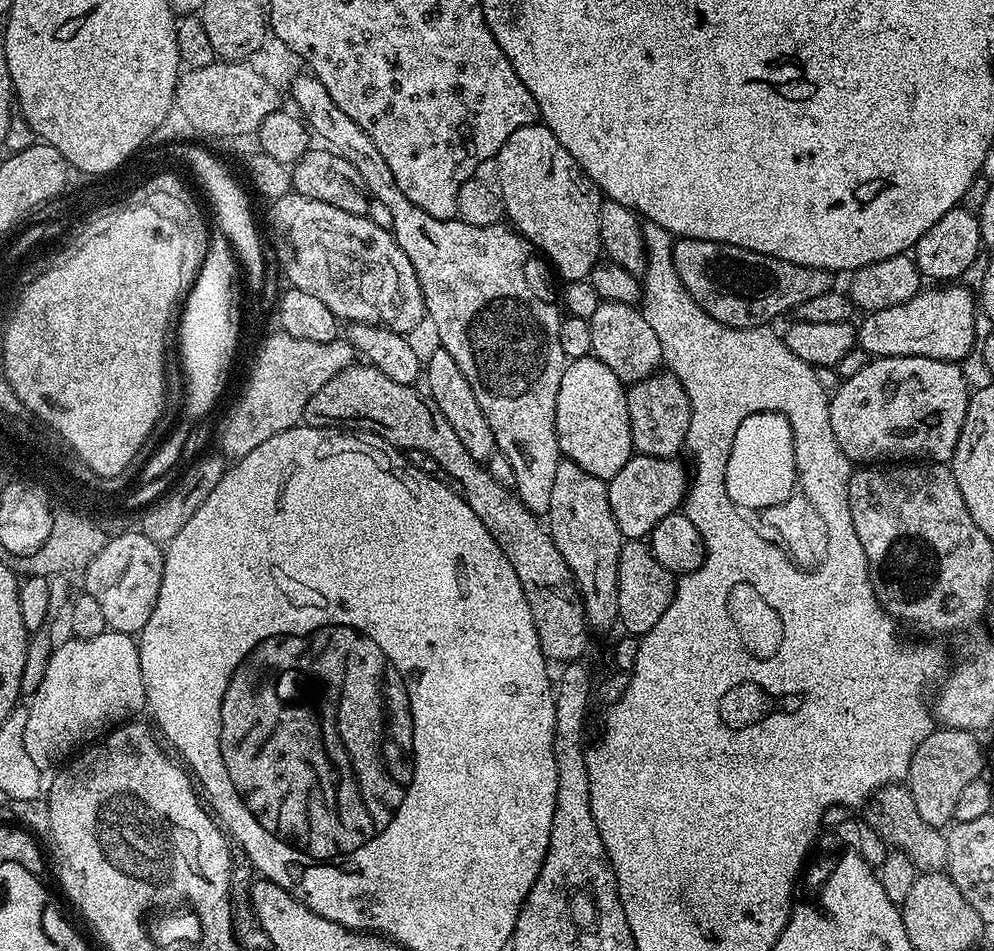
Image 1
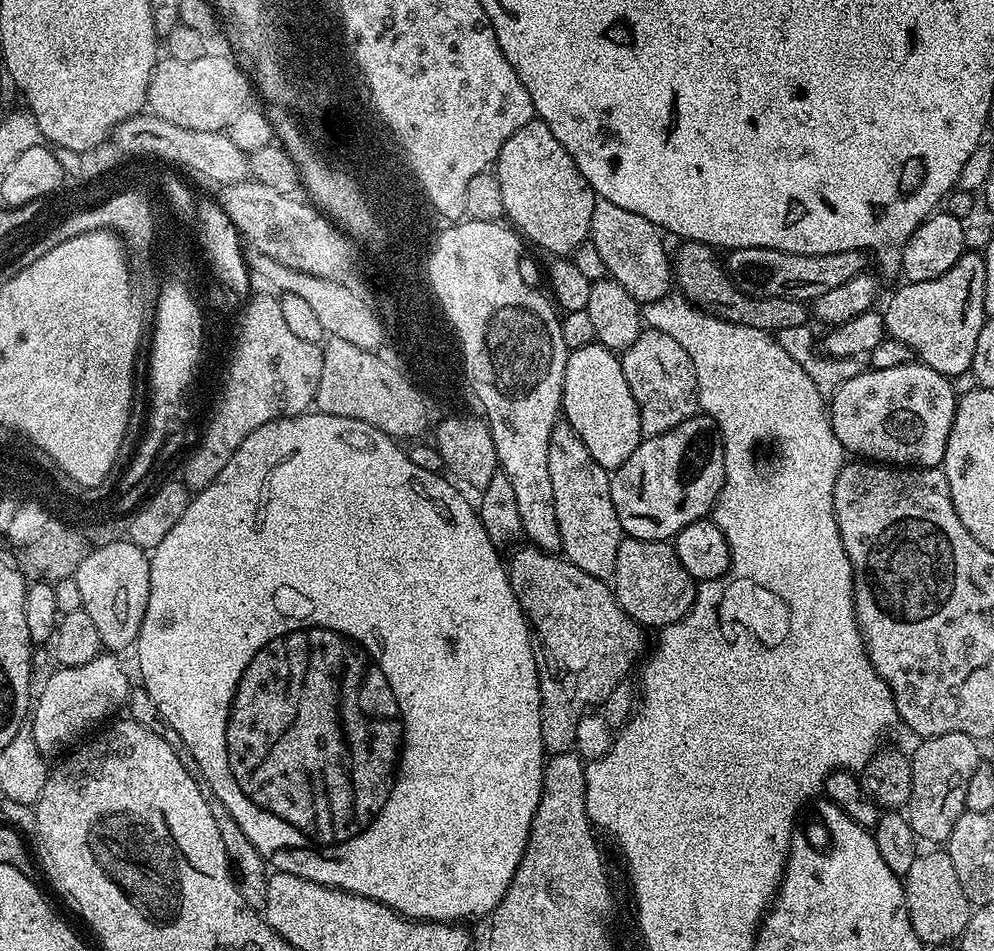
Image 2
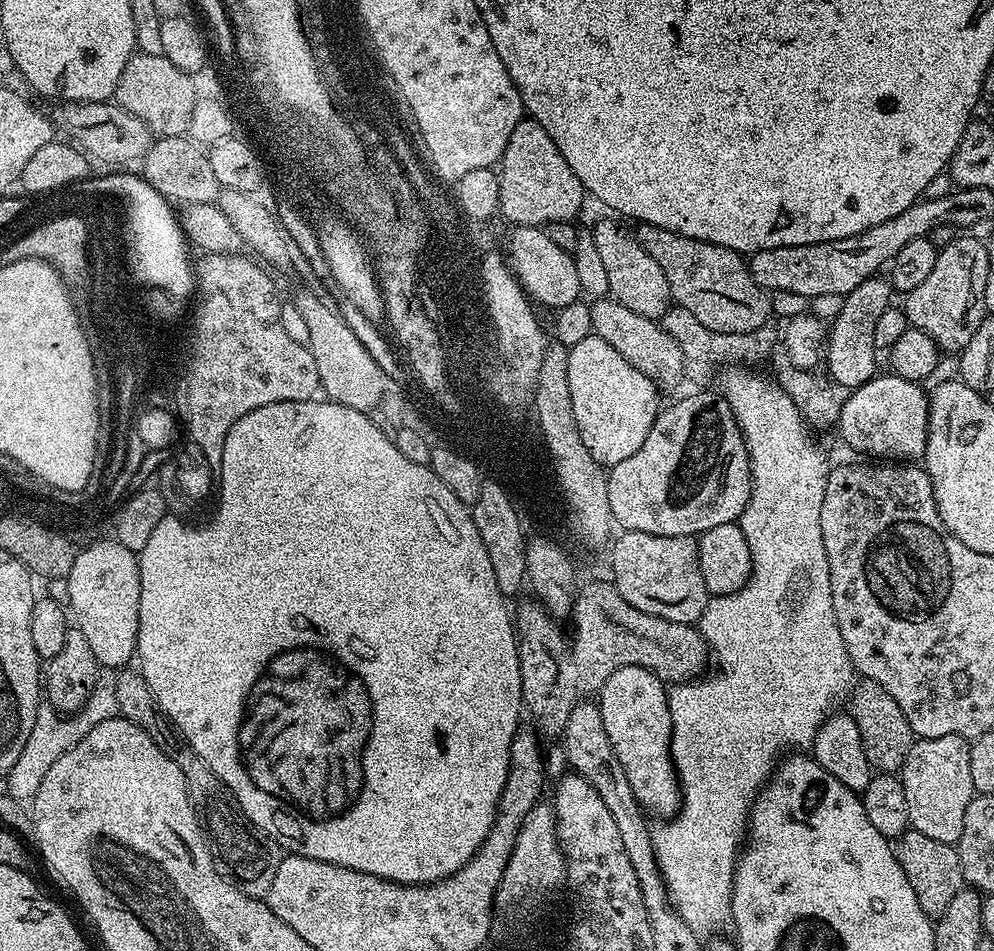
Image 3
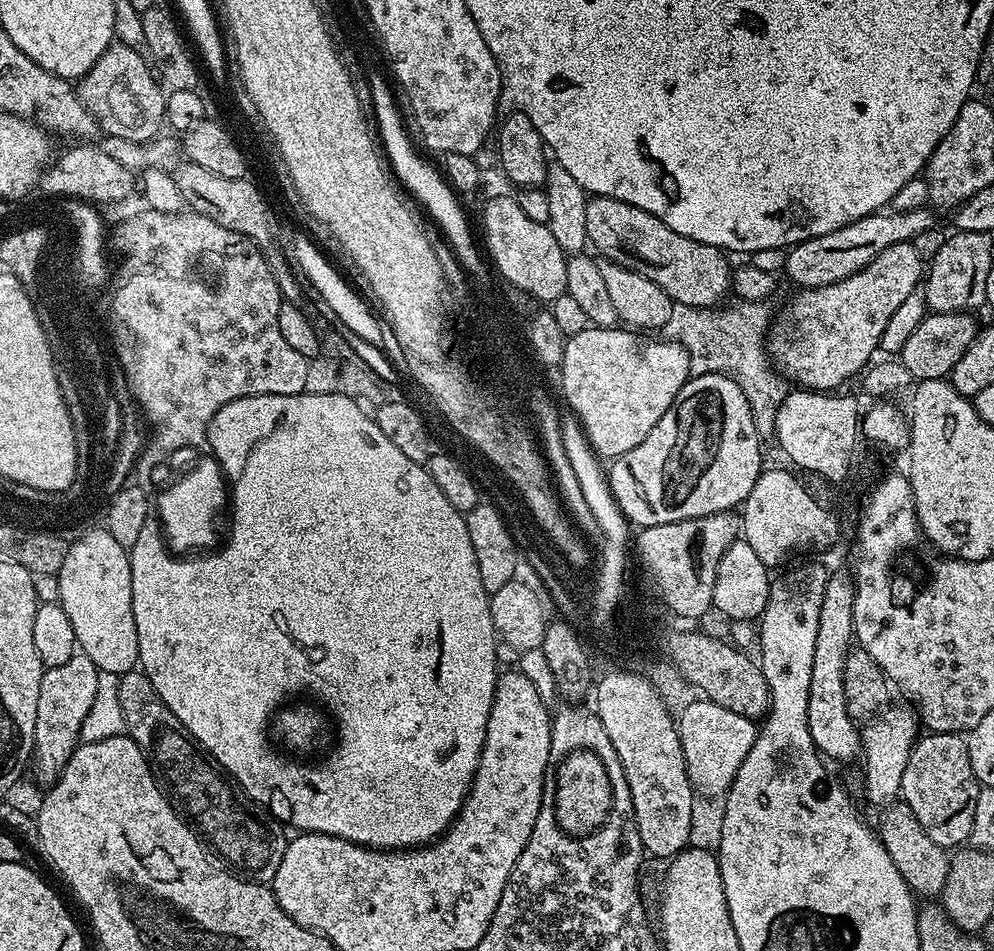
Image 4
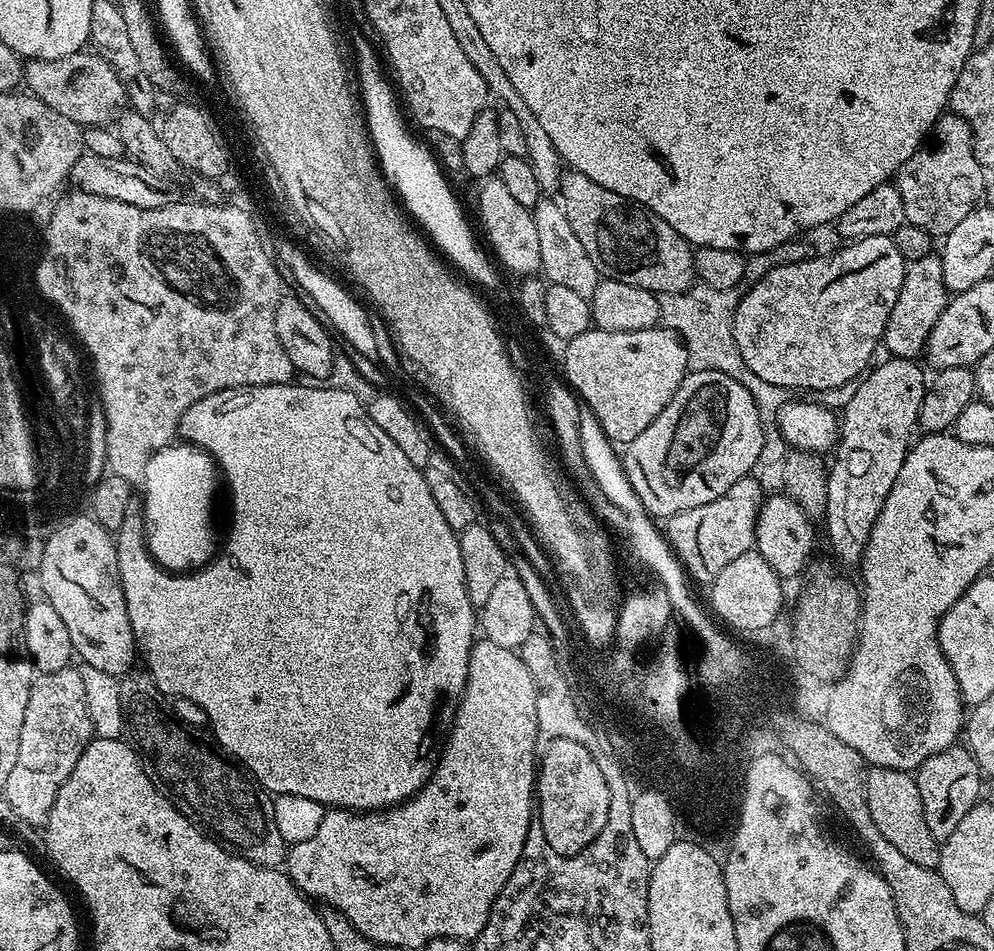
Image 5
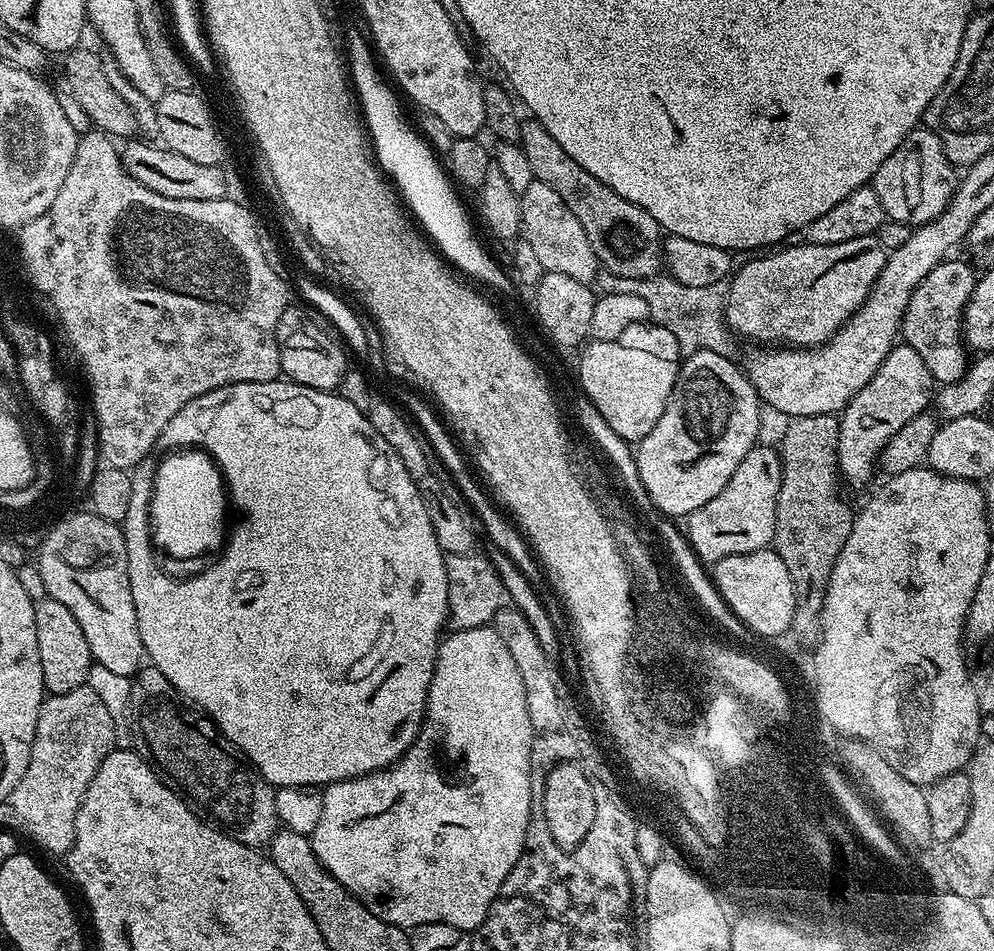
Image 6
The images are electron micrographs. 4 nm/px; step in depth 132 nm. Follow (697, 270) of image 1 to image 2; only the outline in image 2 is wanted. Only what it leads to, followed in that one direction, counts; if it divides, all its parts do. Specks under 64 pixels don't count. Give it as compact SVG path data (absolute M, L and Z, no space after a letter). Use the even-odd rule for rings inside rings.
M734 248L727 253L726 271L733 284L748 296L781 296L811 302L822 294L850 282L865 271L865 253L846 250L842 254L790 254L769 248Z

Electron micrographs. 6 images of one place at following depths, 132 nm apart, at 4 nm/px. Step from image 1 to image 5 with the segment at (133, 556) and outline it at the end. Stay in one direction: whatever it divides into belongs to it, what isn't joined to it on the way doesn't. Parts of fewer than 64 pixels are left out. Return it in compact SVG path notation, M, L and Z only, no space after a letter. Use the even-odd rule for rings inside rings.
M76 522L66 534L47 543L46 563L39 571L48 591L48 603L62 614L66 630L70 630L76 656L103 674L127 677L133 671L132 663L138 660L138 641L130 626L120 581L116 541L110 538L109 530Z

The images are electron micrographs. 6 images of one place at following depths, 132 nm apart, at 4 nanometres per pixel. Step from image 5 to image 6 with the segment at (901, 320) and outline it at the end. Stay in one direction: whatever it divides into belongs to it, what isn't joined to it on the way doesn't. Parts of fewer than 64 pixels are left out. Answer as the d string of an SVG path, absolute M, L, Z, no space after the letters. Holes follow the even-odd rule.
M955 259L942 261L938 266L934 266L934 270L930 270L930 274L926 274L926 278L922 278L922 282L918 282L914 294L910 294L910 302L904 311L904 320L900 324L903 343L909 344L921 356L922 362L926 362L926 370L930 370L932 379L937 385L958 382L958 378L962 378L967 372L970 363L970 352L965 345L962 331L964 307L968 305L978 276L977 273L972 273L972 268L966 261Z

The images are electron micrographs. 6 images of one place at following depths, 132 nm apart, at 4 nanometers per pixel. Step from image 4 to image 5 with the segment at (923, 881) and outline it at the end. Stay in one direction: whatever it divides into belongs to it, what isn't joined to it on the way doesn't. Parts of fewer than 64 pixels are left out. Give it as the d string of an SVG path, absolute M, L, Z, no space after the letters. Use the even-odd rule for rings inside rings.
M898 768L867 769L864 785L866 786L866 806L870 806L870 818L878 826L878 834L890 842L910 862L918 862L923 868L936 868L940 863L941 841L930 834L926 826L926 814L922 814L922 797L918 794L915 775L911 771Z

